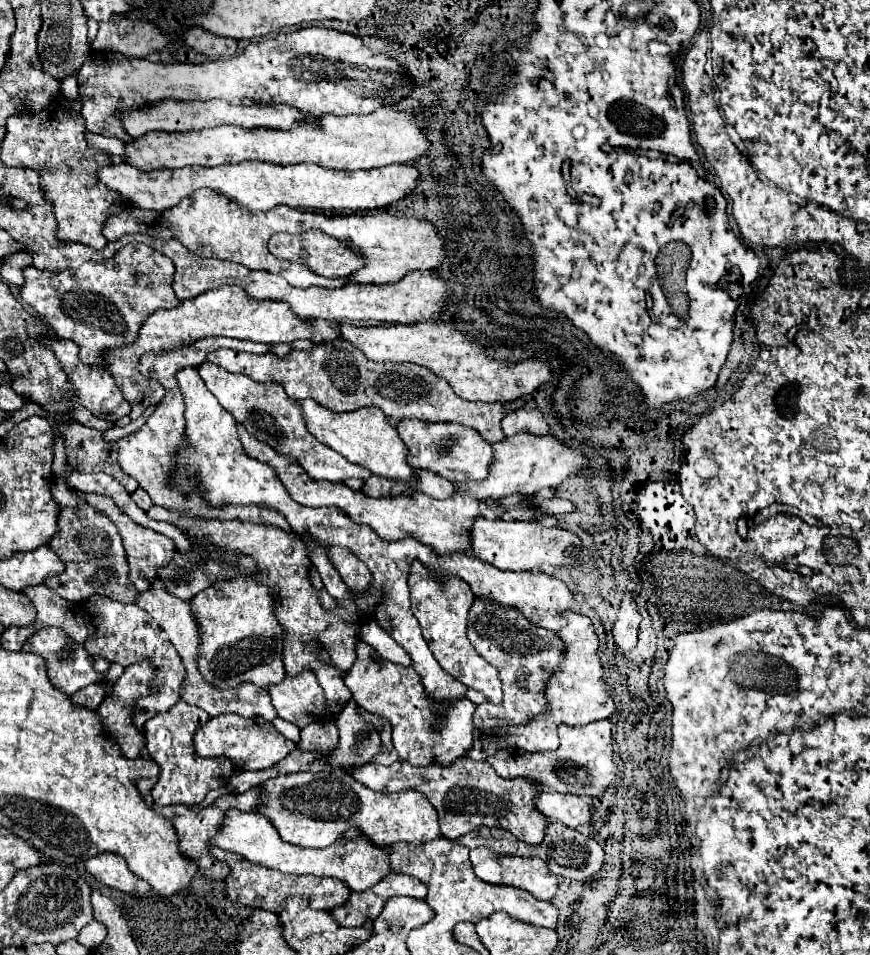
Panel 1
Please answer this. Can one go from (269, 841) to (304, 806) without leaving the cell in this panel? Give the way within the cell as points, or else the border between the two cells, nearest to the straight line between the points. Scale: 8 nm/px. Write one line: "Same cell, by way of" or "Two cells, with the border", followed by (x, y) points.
Two cells, with the border (258, 812), (268, 817), (277, 828), (279, 835), (287, 843), (292, 843), (293, 845), (304, 848), (325, 848), (333, 845), (335, 841), (343, 839)

